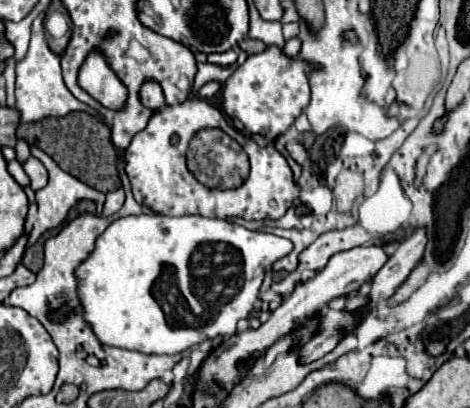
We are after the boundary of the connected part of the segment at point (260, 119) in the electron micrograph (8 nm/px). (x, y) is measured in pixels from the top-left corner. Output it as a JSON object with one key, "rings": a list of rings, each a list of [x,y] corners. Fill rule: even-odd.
{"rings":[[[269,47],[259,55],[249,55],[243,65],[223,85],[223,111],[229,117],[237,117],[249,133],[261,133],[267,139],[283,135],[289,125],[309,103],[309,71],[311,63],[291,59],[281,53],[279,47]]]}

